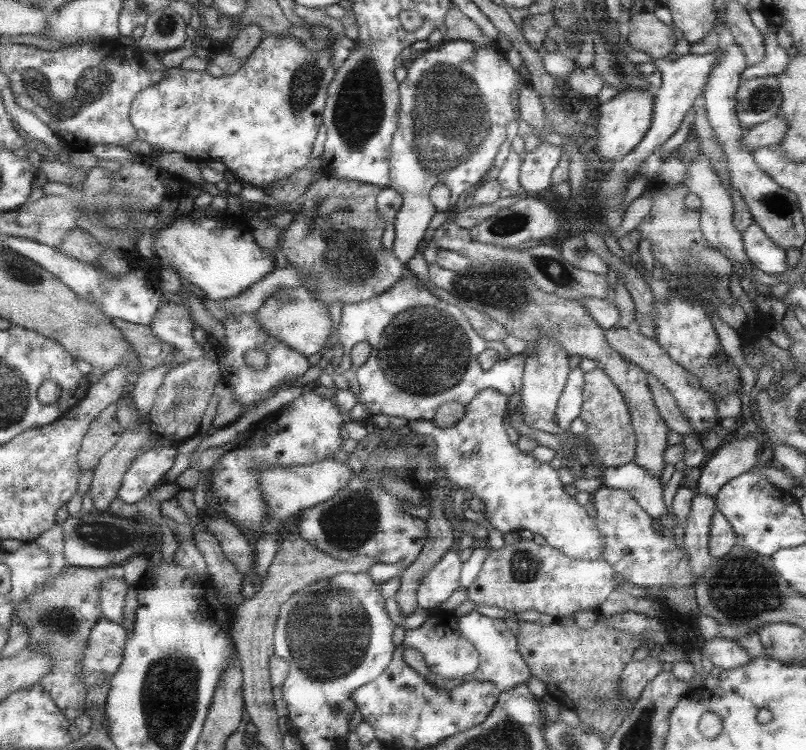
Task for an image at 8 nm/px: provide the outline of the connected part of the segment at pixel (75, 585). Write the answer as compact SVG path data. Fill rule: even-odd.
M70 567L54 581L44 585L24 603L20 603L18 622L24 622L32 634L31 646L52 654L56 668L40 685L53 697L68 718L74 720L87 714L89 687L83 678L84 658L92 631L102 620L103 572L99 569Z

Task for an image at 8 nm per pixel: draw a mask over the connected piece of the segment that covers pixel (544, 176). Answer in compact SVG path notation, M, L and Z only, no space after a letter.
M547 143L538 144L532 152L528 152L520 161L519 183L526 192L534 194L551 186L552 171L560 162L563 148Z

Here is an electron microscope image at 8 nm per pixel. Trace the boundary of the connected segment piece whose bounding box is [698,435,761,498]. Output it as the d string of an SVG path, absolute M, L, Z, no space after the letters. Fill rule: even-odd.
M731 435L704 461L698 479L698 494L715 498L728 481L758 464L760 448L753 435L742 439Z

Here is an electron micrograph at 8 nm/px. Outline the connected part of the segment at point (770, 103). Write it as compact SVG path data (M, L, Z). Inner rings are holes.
M775 76L756 77L740 83L736 93L736 112L744 129L778 116L782 94Z

